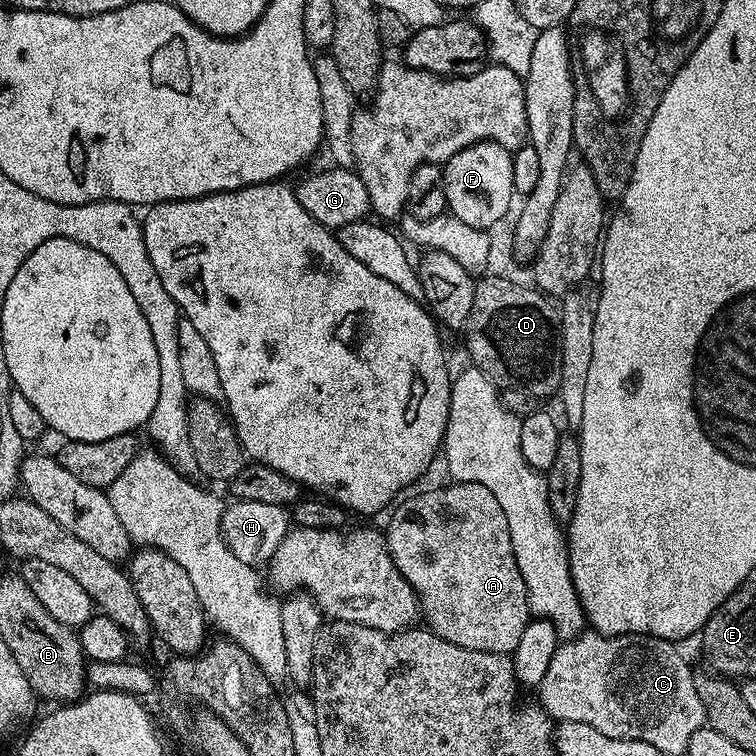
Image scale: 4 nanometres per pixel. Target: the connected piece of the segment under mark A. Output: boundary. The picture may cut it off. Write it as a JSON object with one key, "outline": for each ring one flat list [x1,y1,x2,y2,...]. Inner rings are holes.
{"outline":[[448,482,445,488,432,488,429,492,420,492,417,496,410,497,409,500,403,500,401,499,391,509,392,517,388,520,388,528,386,527,388,553,392,559,392,565,396,567,399,579,403,583,409,584,416,592,416,600,420,603,420,616,423,623,437,636,446,638,446,642,454,642,458,646,466,646,470,650,486,650,505,654,515,652,518,642,522,639,522,630,526,630,530,619,528,591,526,582,522,582,522,573,518,571,518,562,514,558,514,546,510,542,510,526,506,526,506,514,502,514,502,506,498,506,498,498,494,498,494,494,490,494,490,490,486,490,484,484]]}

